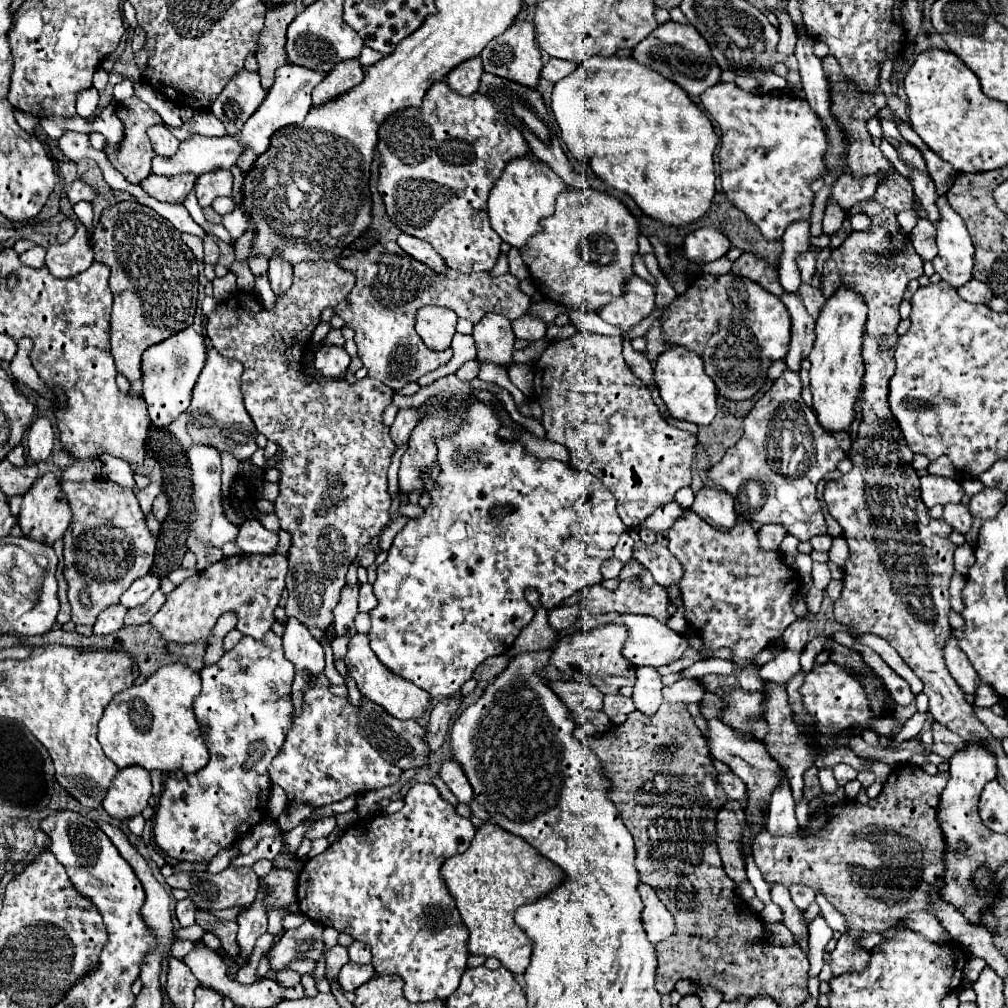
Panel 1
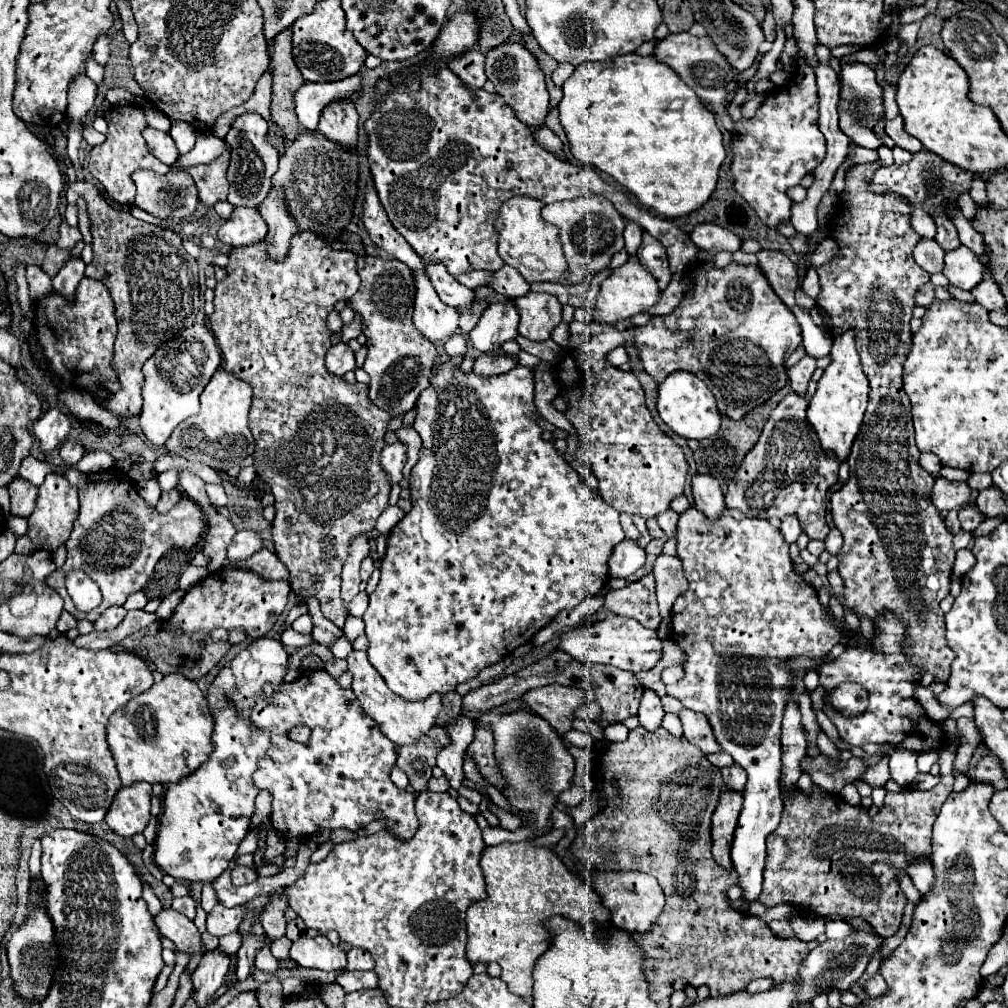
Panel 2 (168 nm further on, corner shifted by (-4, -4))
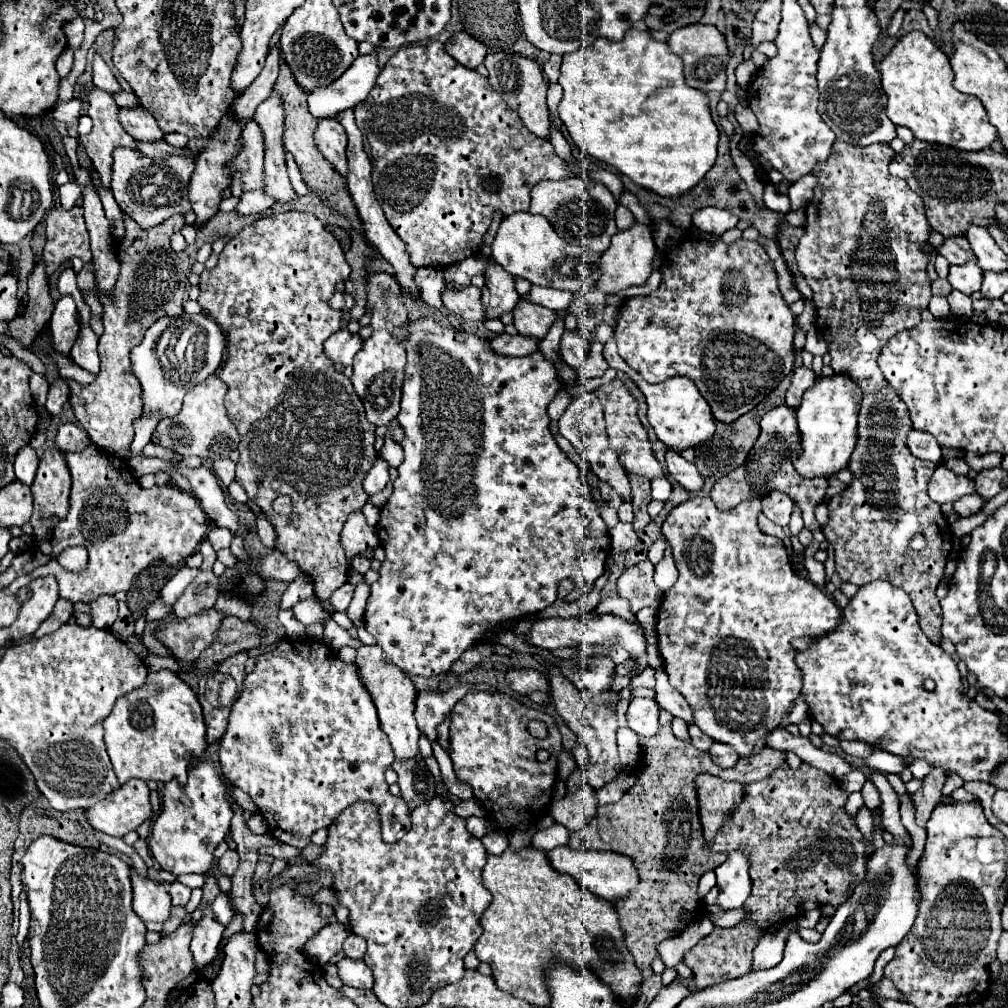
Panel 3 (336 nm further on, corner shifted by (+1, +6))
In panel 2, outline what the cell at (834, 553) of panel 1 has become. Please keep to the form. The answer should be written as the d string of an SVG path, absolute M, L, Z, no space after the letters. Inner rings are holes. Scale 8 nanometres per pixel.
M833 527L831 531L829 531L829 535L827 535L827 539L825 539L825 547L827 547L827 551L831 553L831 555L837 555L839 551L841 551L841 545L843 545L843 539L841 539L841 533Z

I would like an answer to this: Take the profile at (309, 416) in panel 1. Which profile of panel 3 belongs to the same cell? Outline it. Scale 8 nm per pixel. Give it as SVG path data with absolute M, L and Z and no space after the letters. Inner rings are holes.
M288 211L244 227L226 243L216 267L202 271L198 285L202 311L226 331L228 353L218 377L228 385L224 405L240 435L236 481L274 527L278 535L276 549L312 577L314 593L324 603L348 579L340 533L348 515L364 507L368 495L362 489L362 479L378 457L374 451L376 427L366 419L364 405L350 379L338 373L324 353L326 337L338 331L342 321L342 313L332 309L328 301L334 295L334 285L346 281L348 275L350 265L334 235L312 213ZM280 495L292 499L290 515L278 515L272 509L274 499Z

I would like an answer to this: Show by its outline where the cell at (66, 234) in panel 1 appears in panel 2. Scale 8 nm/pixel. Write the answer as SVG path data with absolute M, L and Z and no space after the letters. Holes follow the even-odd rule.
M51 245L45 253L45 261L41 263L41 269L47 273L47 275L55 275L63 265L65 261L71 257L71 251L65 251L65 249L59 249L57 245Z

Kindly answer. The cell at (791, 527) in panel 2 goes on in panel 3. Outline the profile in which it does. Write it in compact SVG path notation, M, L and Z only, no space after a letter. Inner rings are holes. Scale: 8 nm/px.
M768 493L768 497L762 497L762 513L776 525L786 527L792 515L792 499L784 497L784 493Z

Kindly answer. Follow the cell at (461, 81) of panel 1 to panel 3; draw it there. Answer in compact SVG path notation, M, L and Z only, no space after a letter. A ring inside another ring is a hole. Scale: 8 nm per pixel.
M460 31L456 35L452 35L446 43L446 51L464 67L468 69L476 69L480 63L484 63L484 57L488 53L488 49L476 41L474 37L470 37L468 33Z

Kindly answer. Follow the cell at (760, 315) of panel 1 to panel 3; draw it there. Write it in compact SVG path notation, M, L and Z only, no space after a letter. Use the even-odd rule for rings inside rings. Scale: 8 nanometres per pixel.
M698 237L698 239L684 239L684 245L680 245L680 249L676 249L676 253L666 253L660 273L662 273L662 281L654 293L626 299L620 305L620 317L618 317L618 329L616 329L618 353L648 383L660 383L660 381L666 381L668 377L676 377L676 375L684 375L684 377L692 379L694 385L700 389L700 395L708 401L714 419L720 423L732 423L738 417L742 417L744 413L748 413L750 409L754 409L760 401L764 401L764 397L768 397L768 393L772 393L772 389L776 389L776 385L794 369L794 359L796 359L796 355L794 355L794 315L792 315L790 307L786 305L786 301L782 299L774 265L772 265L768 253L764 251L764 247L758 245L756 241L740 239L734 243L724 243L718 237Z

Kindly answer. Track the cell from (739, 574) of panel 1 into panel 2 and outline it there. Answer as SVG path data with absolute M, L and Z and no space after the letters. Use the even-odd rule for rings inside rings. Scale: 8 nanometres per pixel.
M691 507L681 513L677 523L677 557L683 561L689 589L673 605L673 629L669 637L683 647L687 663L683 667L685 677L679 683L669 685L667 693L677 697L685 707L703 713L709 719L715 739L723 751L727 751L749 775L743 791L745 803L735 829L731 859L735 871L739 873L739 885L745 891L743 897L747 901L755 901L761 893L765 839L777 829L783 811L779 775L785 697L799 681L799 673L785 669L783 661L789 657L827 657L833 645L839 643L841 629L823 617L817 591L793 569L789 545L783 541L779 529L773 529L763 517L747 517L741 511L727 509L719 523L711 523L701 511Z

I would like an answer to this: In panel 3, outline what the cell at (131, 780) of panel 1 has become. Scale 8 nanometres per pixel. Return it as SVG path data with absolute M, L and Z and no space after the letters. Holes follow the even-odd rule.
M132 779L92 809L86 809L84 815L96 831L122 837L152 817L150 789L144 781Z

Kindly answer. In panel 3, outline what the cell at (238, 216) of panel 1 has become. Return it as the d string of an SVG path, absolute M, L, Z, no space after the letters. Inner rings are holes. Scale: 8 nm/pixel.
M258 189L258 191L244 193L236 211L240 215L262 215L262 213L270 211L272 205L274 205L272 203L272 197L266 197L264 189Z

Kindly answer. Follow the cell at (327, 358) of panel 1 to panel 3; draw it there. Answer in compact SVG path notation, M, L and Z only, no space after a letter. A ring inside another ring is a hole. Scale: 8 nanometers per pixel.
M340 329L324 341L326 355L334 363L342 363L342 365L352 365L352 359L362 349L362 345L364 345L362 337L358 333L350 333L348 329Z

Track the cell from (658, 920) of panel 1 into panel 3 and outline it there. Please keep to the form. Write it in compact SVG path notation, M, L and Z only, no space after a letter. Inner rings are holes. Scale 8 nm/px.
M564 845L564 847L554 847L552 851L548 851L548 861L556 871L560 871L564 875L572 875L578 881L578 885L582 885L586 891L590 891L606 901L616 901L616 899L626 897L630 893L630 889L634 889L640 883L640 877L636 873L632 859L626 855L614 853L614 851L596 851L596 849L576 851L576 849Z

